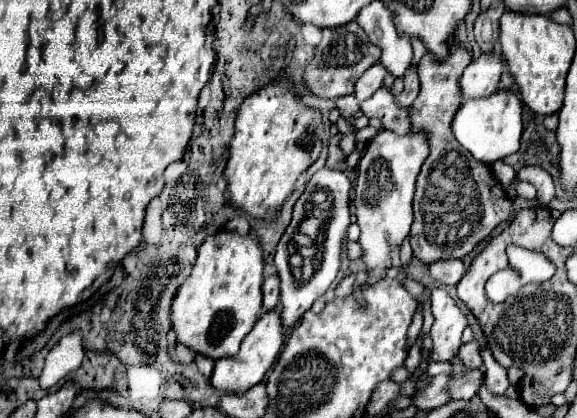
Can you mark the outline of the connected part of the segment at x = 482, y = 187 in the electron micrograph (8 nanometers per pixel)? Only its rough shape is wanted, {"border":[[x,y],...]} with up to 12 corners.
{"border":[[425,53],[411,133],[427,133],[413,255],[463,259],[513,203],[451,121],[471,53]]}

